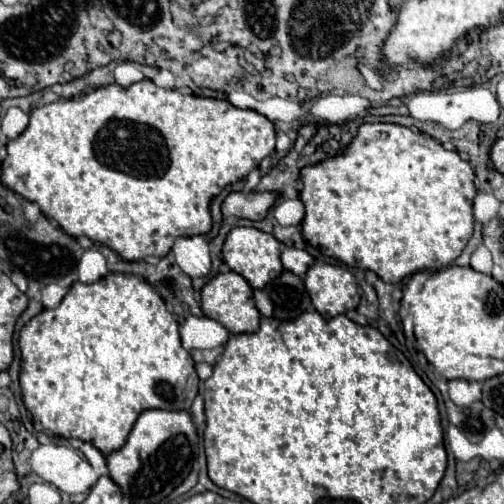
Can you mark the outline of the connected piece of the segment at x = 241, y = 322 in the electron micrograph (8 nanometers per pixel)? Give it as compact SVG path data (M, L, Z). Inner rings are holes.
M234 271L218 273L202 287L200 295L202 295L202 313L222 323L230 333L252 333L256 331L256 327L260 327L260 313L252 299L252 287L242 275Z

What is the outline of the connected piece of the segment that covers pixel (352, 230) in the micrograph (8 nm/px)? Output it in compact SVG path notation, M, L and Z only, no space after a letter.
M364 123L348 151L300 169L300 201L306 211L302 235L314 249L348 267L374 271L384 283L400 283L416 271L442 269L460 257L474 227L474 179L468 161L458 151L446 151L440 141L402 125Z

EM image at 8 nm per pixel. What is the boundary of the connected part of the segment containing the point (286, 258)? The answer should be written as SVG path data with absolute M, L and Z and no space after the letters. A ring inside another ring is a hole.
M296 247L282 249L282 265L294 275L304 275L312 263L314 259L304 249L296 249Z

